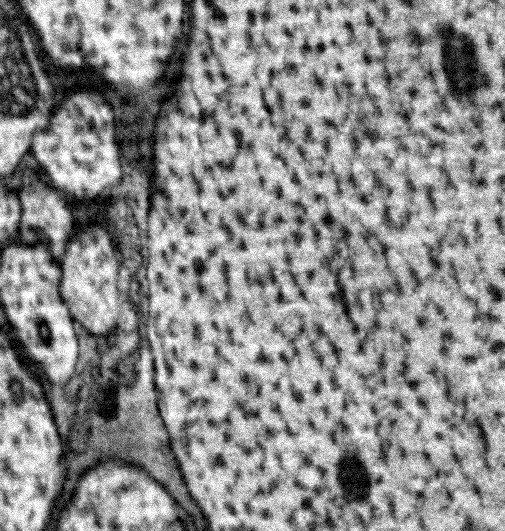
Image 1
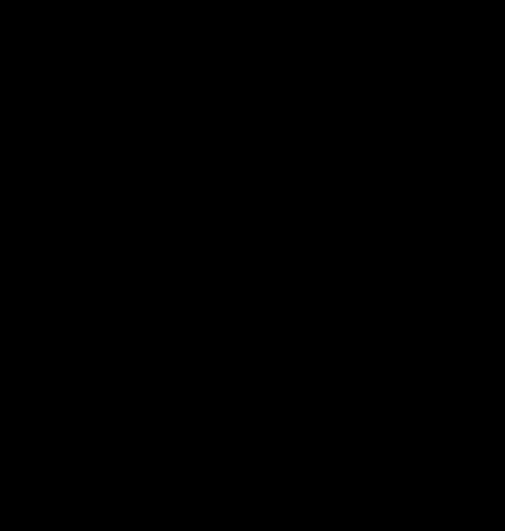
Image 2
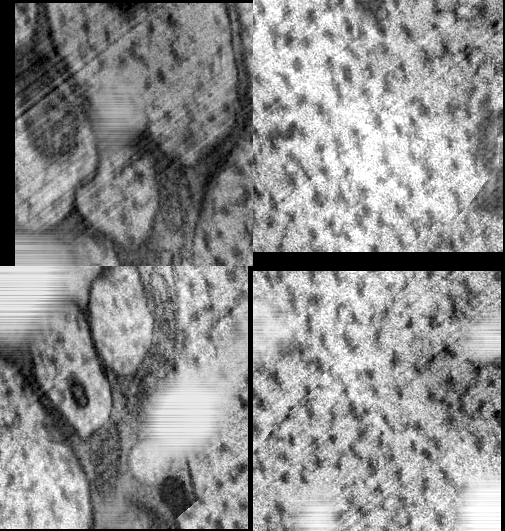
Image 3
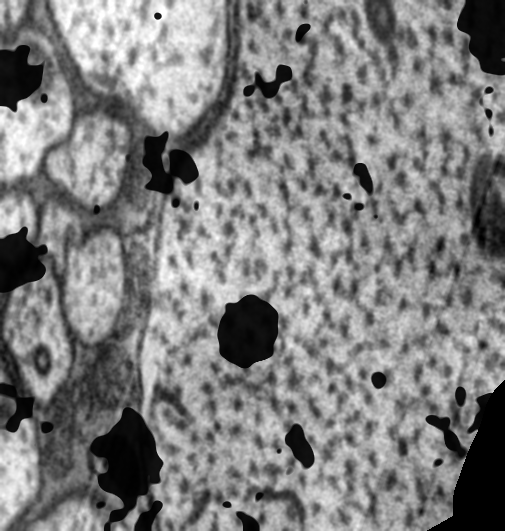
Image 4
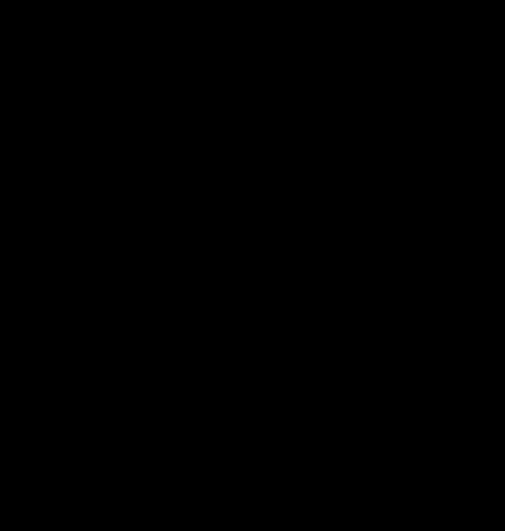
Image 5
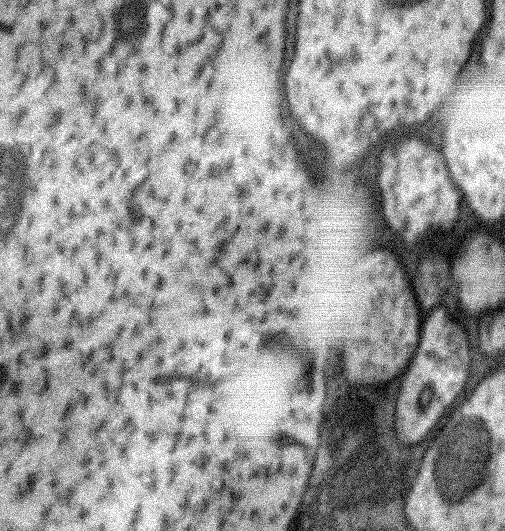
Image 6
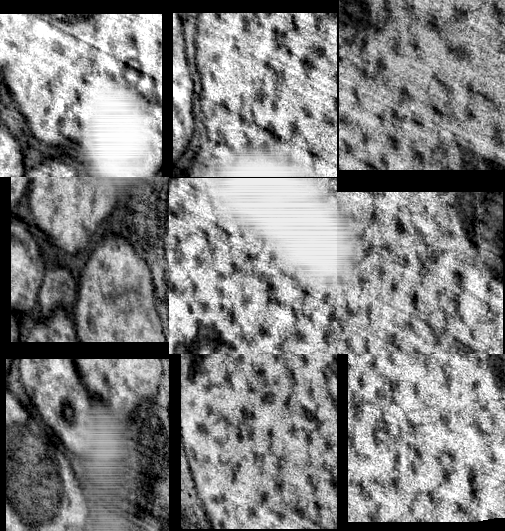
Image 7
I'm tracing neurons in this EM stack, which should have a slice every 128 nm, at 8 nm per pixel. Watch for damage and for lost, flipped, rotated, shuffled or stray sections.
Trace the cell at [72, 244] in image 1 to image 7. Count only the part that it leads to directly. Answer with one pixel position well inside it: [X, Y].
[117, 325]

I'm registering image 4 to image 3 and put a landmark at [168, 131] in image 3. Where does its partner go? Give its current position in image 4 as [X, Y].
[153, 95]

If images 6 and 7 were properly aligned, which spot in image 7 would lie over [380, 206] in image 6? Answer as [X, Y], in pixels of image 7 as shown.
[114, 190]

